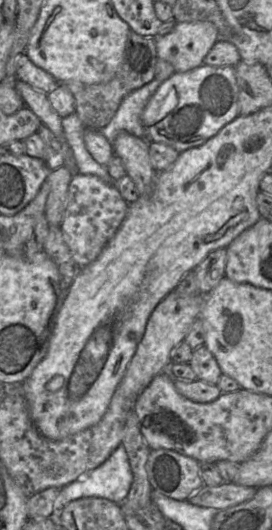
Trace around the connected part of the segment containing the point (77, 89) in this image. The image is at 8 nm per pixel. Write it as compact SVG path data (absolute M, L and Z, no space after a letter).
M130 29L122 63L115 76L106 83L85 84L79 81L67 81L59 84L66 86L73 94L76 114L86 128L100 130L113 118L122 100L132 91L155 79L158 56L155 38L138 35Z

